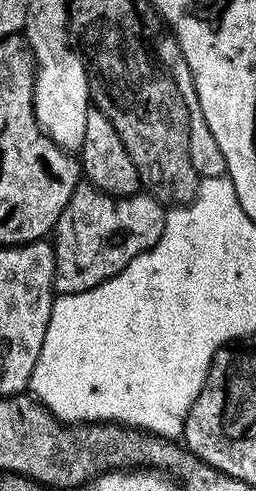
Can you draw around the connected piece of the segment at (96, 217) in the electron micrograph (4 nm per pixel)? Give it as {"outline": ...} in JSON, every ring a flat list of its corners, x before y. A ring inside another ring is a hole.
{"outline":[[82,181,73,190,71,201,57,218,53,230,53,255,56,257,58,288,66,294,77,294,97,287,105,279,117,275,135,257,149,251,161,239,165,227,164,206,148,193,129,196,111,196,98,191,91,183]]}

